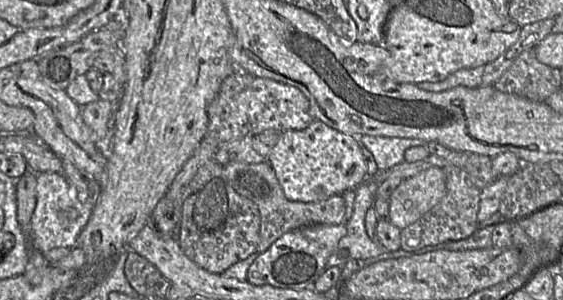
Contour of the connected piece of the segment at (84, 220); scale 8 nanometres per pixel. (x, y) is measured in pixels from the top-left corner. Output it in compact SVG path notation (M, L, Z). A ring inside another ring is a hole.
M53 172L37 174L36 177L36 207L31 218L31 242L33 246L44 255L56 247L74 248L77 238L88 223L95 205L84 205L75 195L75 190L70 188L64 175Z

